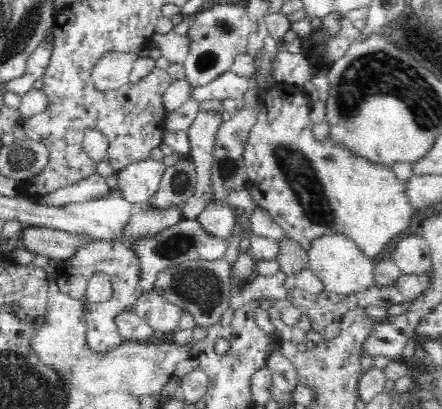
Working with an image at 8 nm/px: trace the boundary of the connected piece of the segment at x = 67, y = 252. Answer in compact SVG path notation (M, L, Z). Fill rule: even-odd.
M24 227L21 233L23 248L56 262L71 258L86 241L87 238L78 233L45 227Z

